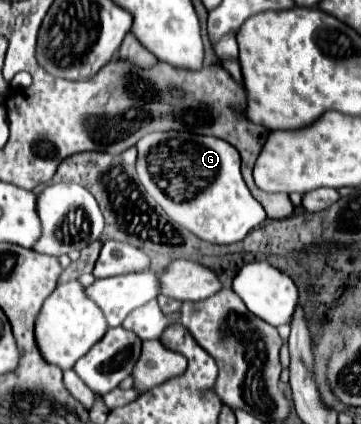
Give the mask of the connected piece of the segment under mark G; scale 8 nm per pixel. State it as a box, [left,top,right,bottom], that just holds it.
[137,131,267,245]

